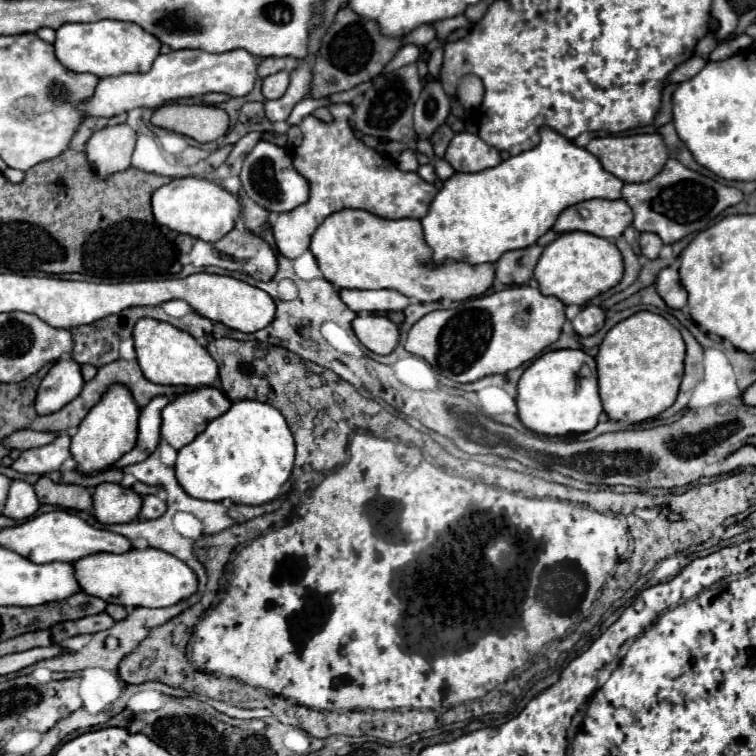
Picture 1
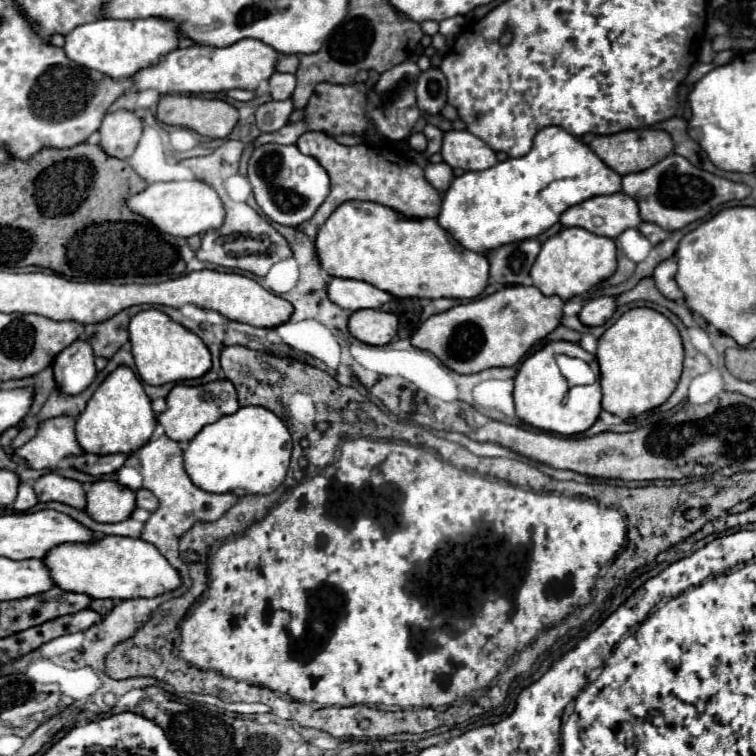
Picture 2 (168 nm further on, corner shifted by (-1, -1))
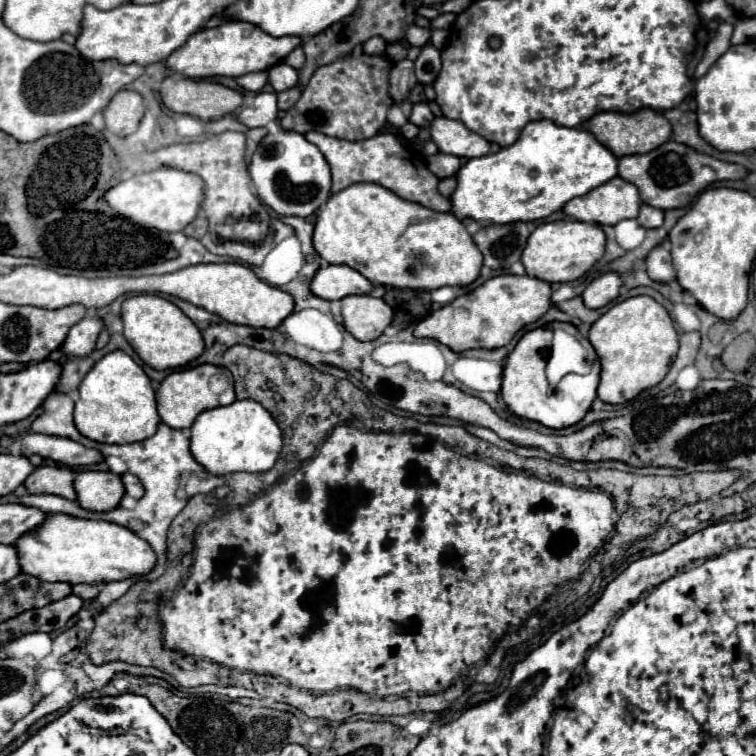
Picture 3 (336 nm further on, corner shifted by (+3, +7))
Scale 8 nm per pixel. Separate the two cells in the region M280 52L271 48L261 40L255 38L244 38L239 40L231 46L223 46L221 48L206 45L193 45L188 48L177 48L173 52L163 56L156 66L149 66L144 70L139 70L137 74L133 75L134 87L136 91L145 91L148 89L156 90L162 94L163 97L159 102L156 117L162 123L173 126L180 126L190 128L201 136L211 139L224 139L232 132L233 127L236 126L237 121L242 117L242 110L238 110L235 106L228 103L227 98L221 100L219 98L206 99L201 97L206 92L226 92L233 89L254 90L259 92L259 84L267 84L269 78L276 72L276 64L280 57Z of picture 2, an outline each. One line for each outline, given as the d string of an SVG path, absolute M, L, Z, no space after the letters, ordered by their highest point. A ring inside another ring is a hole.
M244 38L231 46L221 48L206 45L193 45L177 48L163 56L156 66L149 66L133 75L136 91L156 90L162 95L183 94L202 95L206 92L226 92L233 89L254 90L259 92L259 84L267 84L276 72L280 52L261 40Z
M166 94L159 102L156 117L161 123L190 128L207 138L224 139L232 132L233 127L242 117L242 110L238 110L228 103L227 98L209 100L200 95Z

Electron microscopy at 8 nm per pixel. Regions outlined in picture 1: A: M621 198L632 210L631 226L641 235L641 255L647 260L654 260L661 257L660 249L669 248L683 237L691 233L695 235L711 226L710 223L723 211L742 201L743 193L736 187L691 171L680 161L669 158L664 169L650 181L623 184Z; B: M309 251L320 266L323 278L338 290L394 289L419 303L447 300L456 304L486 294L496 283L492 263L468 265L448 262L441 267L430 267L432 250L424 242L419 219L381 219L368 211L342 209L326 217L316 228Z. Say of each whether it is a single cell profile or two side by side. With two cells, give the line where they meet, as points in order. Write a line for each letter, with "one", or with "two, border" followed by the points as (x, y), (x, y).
A: two, border (640, 234), (642, 232), (653, 232), (661, 240), (664, 247)
B: one

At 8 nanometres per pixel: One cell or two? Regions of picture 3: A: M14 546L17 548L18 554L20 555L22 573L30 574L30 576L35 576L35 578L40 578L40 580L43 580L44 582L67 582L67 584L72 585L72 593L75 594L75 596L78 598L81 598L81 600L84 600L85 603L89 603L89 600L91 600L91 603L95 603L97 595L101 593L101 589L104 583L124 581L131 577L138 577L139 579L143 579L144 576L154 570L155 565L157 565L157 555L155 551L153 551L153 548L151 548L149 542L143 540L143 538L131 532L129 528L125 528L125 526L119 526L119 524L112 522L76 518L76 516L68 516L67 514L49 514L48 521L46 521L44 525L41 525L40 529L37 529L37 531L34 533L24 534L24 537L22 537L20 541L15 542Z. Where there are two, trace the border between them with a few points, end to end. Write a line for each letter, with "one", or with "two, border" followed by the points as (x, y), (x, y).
A: two, border (72, 585), (77, 583), (99, 583), (102, 585)

